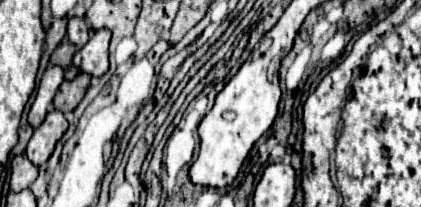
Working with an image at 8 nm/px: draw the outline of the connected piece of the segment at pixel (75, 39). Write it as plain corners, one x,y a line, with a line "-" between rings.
70,18
70,22
68,22
68,40
74,46
82,48
88,42
88,38
90,38
90,28
86,26
86,20
84,18

